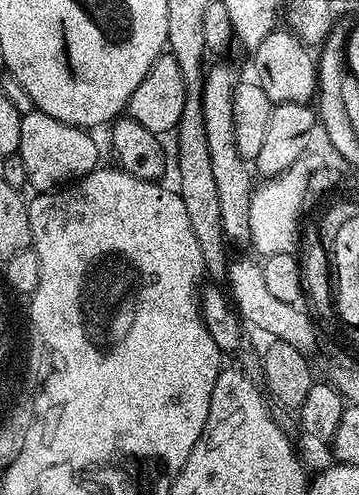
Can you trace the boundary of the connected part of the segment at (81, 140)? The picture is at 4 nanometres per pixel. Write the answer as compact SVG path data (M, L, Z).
M33 110L22 116L20 121L20 145L16 154L24 161L24 169L28 173L28 184L35 192L52 191L56 187L69 185L76 179L82 179L89 171L99 166L98 143L89 130L73 127L64 121L56 121L56 117L48 117L48 113Z

